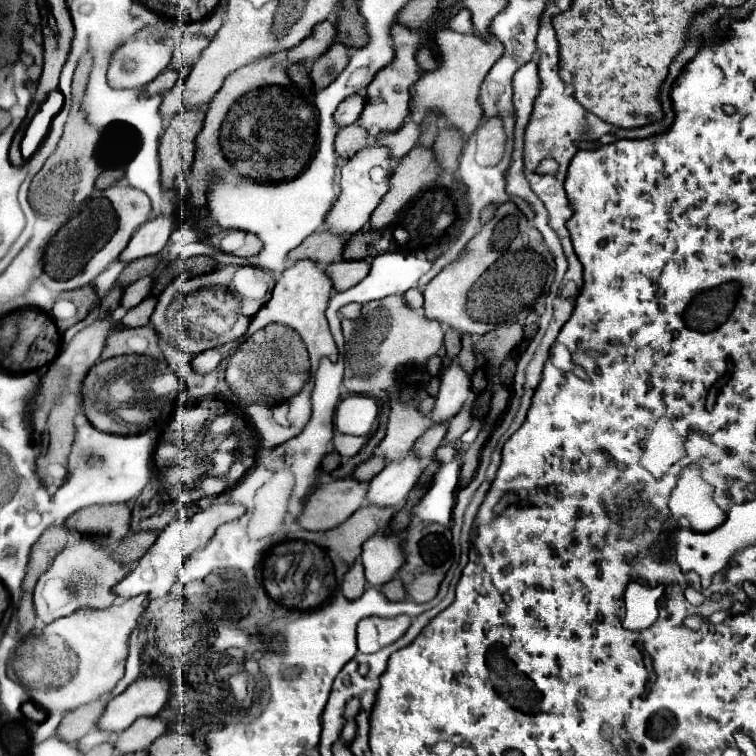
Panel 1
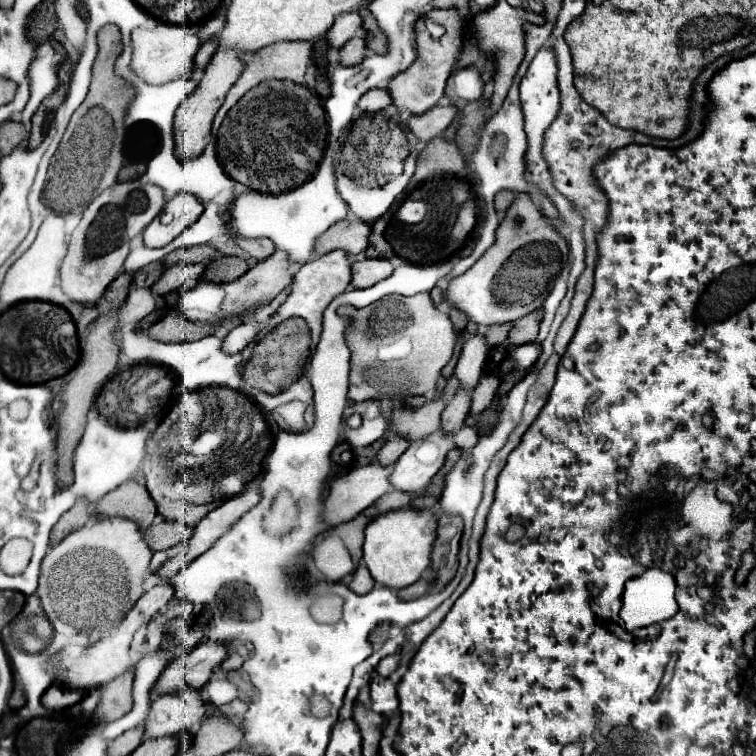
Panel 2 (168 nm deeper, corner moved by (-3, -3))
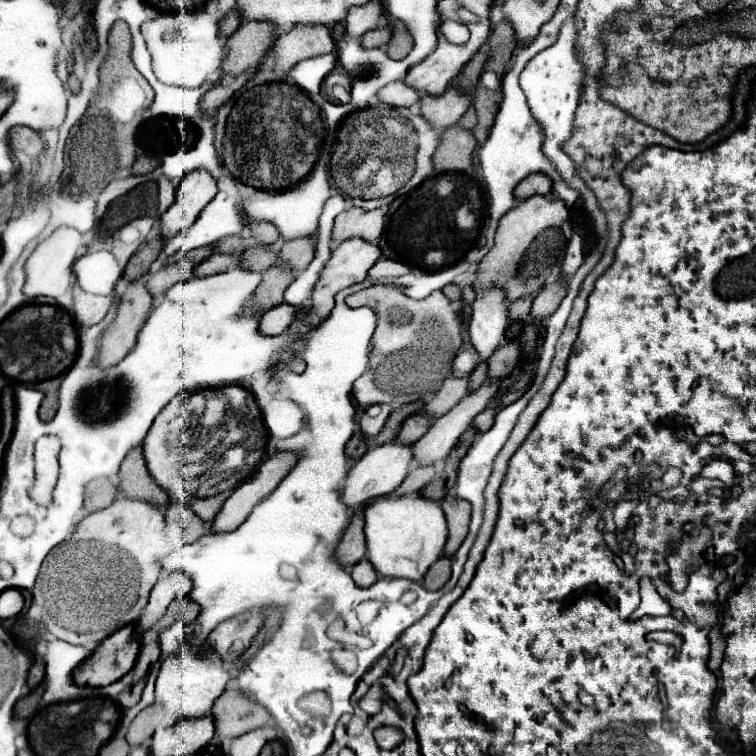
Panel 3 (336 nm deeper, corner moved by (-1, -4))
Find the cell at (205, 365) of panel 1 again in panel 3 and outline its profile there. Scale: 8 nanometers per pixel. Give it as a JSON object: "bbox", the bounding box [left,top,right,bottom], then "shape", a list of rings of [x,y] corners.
{"bbox":[257,305,293,335],"shape":[[[277,305],[261,315],[257,329],[261,335],[277,335],[289,327],[291,319],[293,319],[293,307],[291,305]]]}

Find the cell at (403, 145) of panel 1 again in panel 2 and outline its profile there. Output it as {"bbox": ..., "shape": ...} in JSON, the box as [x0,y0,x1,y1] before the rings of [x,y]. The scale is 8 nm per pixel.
{"bbox":[407,106,457,140],"shape":[[[435,106],[419,116],[411,114],[407,118],[407,126],[411,128],[411,132],[417,136],[417,140],[433,140],[437,136],[443,134],[443,130],[453,122],[453,118],[457,116],[457,106]]]}

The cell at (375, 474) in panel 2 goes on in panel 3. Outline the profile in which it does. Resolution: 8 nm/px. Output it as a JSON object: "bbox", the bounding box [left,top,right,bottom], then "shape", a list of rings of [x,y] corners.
{"bbox":[343,443,411,509],"shape":[[[385,443],[381,447],[369,449],[347,473],[347,481],[345,481],[345,489],[343,489],[343,503],[349,509],[355,509],[355,507],[365,505],[373,497],[389,495],[405,479],[409,463],[411,463],[411,447],[407,447],[407,445]]]}

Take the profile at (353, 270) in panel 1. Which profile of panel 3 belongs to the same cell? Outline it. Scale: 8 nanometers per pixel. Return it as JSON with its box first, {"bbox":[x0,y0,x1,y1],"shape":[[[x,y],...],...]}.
{"bbox":[369,257,409,279],"shape":[[[379,257],[379,261],[369,269],[369,277],[371,279],[389,279],[389,277],[401,277],[409,271],[407,265],[387,259],[387,257]]]}

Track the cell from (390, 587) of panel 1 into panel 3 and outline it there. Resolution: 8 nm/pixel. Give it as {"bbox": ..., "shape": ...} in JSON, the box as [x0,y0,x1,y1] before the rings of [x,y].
{"bbox":[421,557,451,591],"shape":[[[441,557],[427,573],[425,577],[421,579],[421,585],[427,589],[427,591],[439,591],[447,579],[451,577],[451,559],[445,559]]]}

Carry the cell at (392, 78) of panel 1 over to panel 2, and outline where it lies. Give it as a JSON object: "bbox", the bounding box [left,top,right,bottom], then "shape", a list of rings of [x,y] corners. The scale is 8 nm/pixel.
{"bbox":[389,10,465,114],"shape":[[[431,10],[427,12],[429,18],[433,18],[435,22],[445,26],[445,34],[441,38],[433,38],[427,28],[423,18],[417,20],[415,24],[415,42],[417,42],[417,60],[401,74],[397,74],[391,84],[389,84],[389,92],[393,98],[393,108],[397,112],[411,112],[411,114],[421,114],[427,112],[429,108],[433,108],[441,98],[443,98],[443,90],[447,84],[447,78],[461,54],[463,48],[463,34],[465,34],[465,22],[463,16],[459,14],[459,10]]]}

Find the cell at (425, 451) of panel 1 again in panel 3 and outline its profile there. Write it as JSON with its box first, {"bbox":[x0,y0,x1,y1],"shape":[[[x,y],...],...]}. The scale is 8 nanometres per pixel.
{"bbox":[469,363,487,391],"shape":[[[479,363],[475,371],[469,375],[469,391],[479,389],[487,381],[487,363]]]}

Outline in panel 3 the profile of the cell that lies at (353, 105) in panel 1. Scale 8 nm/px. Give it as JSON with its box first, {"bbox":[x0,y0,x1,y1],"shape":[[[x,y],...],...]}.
{"bbox":[377,81,419,107],"shape":[[[395,81],[385,85],[383,89],[377,91],[377,97],[381,103],[387,103],[391,107],[411,107],[413,103],[419,101],[417,91],[409,89],[403,81]]]}

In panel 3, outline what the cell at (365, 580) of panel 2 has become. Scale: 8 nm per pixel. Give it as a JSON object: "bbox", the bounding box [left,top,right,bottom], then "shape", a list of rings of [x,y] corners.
{"bbox":[351,559,379,587],"shape":[[[361,559],[361,561],[353,567],[351,577],[353,577],[353,581],[355,581],[359,587],[371,587],[371,585],[379,579],[379,575],[375,573],[373,565],[371,565],[367,559]]]}

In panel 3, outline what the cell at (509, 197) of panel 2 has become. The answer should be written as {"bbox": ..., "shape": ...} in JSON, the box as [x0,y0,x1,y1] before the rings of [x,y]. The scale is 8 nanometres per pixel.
{"bbox":[515,173,551,201],"shape":[[[537,173],[537,175],[529,175],[527,179],[523,179],[517,187],[515,187],[515,199],[523,201],[531,195],[547,195],[551,193],[551,183],[549,177]]]}

